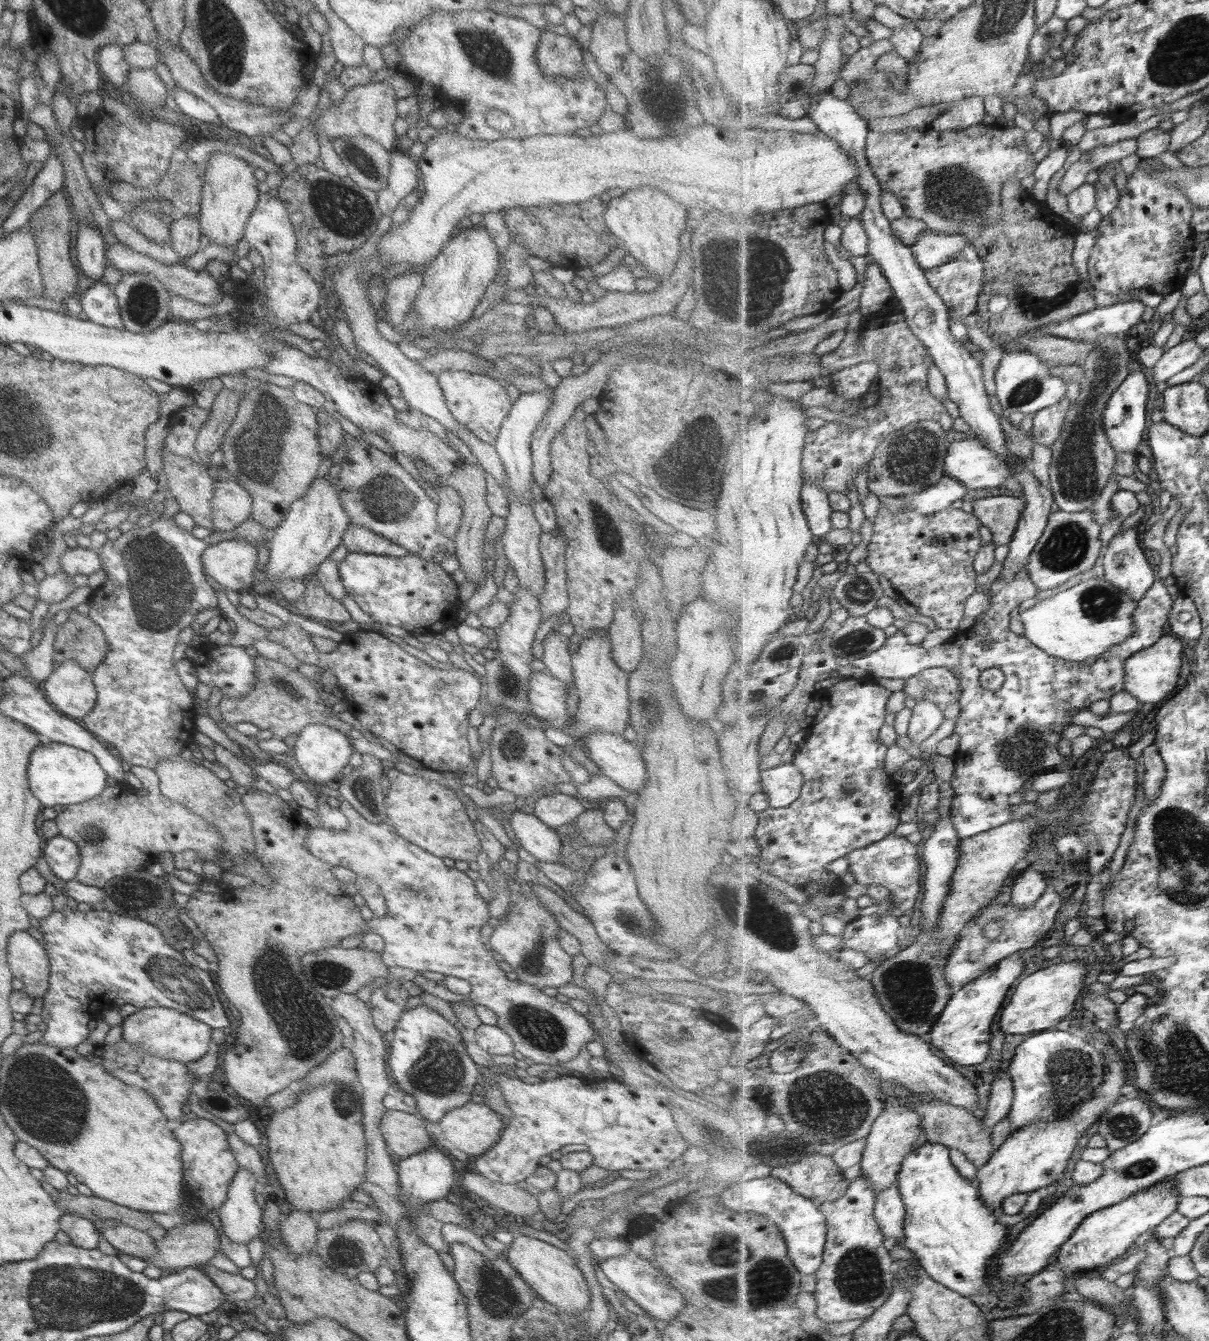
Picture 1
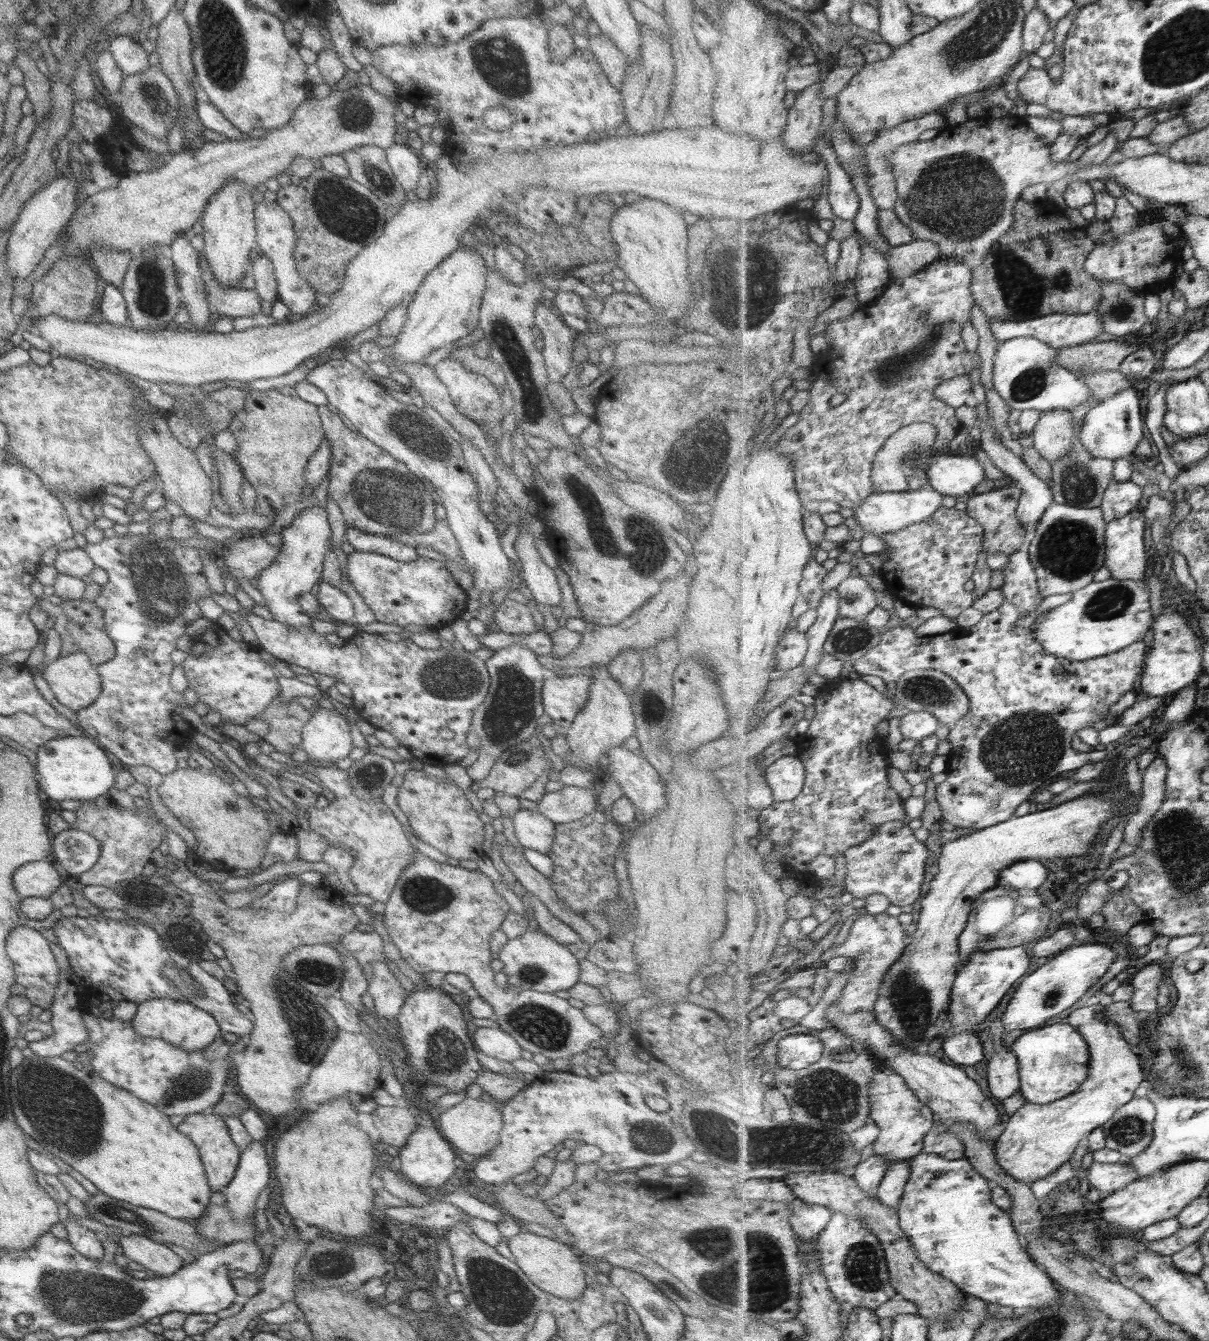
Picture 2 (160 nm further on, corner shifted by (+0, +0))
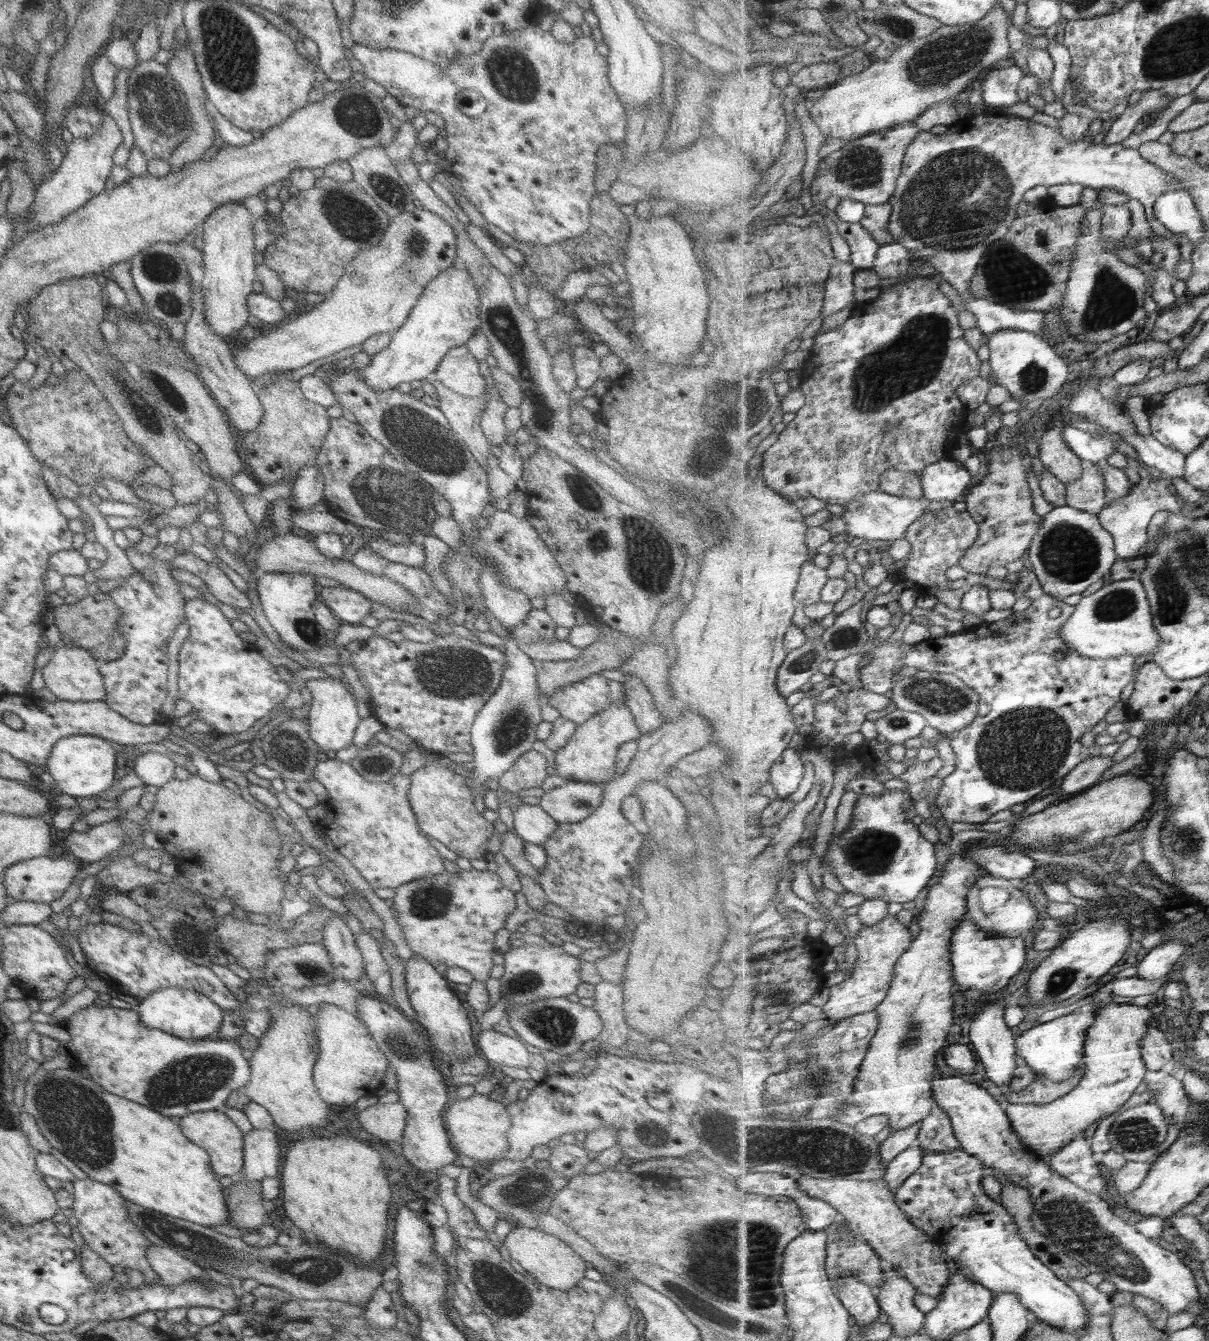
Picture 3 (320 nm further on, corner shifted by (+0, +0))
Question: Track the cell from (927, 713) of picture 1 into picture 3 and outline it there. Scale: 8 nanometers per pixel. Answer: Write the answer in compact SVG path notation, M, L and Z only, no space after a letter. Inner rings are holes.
M899 709L874 720L877 736L890 744L903 744L909 738L921 736L927 725L928 722L922 714Z

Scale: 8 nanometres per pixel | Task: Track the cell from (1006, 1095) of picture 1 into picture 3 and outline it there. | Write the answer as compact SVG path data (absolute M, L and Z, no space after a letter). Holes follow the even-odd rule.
M989 1003L985 1005L971 1023L970 1032L971 1047L978 1055L980 1066L985 1070L989 1080L1001 1089L1011 1084L1011 1079L1017 1068L1018 1055L1015 1032L1006 1021L1005 1011L1006 1006L1003 1004Z

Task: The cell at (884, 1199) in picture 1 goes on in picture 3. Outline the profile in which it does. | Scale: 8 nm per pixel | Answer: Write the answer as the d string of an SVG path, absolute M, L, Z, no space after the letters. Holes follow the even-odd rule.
M916 1145L899 1154L899 1156L887 1166L884 1180L893 1192L919 1170L921 1165L923 1165L923 1157L926 1153L923 1148Z

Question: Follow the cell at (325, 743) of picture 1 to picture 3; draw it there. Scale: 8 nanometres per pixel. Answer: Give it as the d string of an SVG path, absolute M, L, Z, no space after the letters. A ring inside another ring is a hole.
M327 677L325 679L308 680L305 688L311 694L309 713L305 722L309 726L309 736L311 740L320 748L325 750L341 750L344 746L352 742L352 736L360 721L356 698L351 695L343 679Z

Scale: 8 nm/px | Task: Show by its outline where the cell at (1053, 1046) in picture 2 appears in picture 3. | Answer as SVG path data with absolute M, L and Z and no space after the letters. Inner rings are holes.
M1110 987L1101 989L1093 994L1090 1003L1077 1007L1072 1013L1019 1034L1016 1037L1018 1054L1035 1069L1037 1075L1060 1083L1070 1079L1084 1062L1086 1034L1098 1014L1096 1007L1100 1004L1111 1004L1113 995Z

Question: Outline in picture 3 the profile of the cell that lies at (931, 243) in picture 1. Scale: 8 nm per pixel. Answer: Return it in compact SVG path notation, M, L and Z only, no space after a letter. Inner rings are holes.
M891 243L881 245L872 269L881 281L909 275L912 271L913 256L902 244Z

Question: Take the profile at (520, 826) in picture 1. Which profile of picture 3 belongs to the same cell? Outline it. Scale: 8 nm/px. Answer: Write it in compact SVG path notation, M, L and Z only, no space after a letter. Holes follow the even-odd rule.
M521 803L512 814L512 831L524 842L540 845L554 830L558 822L539 805Z

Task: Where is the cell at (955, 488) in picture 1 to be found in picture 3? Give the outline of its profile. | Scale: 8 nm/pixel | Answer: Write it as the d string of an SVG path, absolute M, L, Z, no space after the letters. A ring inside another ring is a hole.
M871 491L851 499L842 512L842 517L848 526L848 534L853 537L867 538L867 540L901 540L906 538L908 528L928 512L930 500L923 498L907 498L891 493Z

